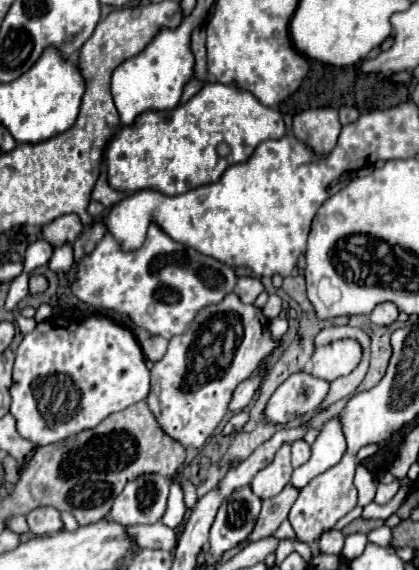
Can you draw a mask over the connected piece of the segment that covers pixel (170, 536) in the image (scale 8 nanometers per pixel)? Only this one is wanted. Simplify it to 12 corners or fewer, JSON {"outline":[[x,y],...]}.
{"outline":[[162,522],[130,526],[128,536],[142,548],[172,552],[176,532]]}

